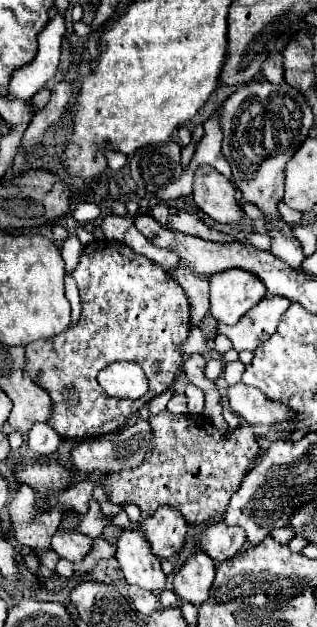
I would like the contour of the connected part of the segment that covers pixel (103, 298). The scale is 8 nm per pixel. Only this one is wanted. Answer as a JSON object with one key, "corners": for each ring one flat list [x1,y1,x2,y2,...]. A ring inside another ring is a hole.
{"corners":[[107,239,91,241,81,253,79,265,75,267,73,277,77,281,79,295,81,295,79,323,71,325,67,331,63,331,61,335,55,335,53,339,45,339,41,343,29,343,25,357,27,357,27,371,31,379,39,387,43,387,53,401,53,413,51,413,49,425,59,435,81,441,87,437,95,437,97,433,117,431,145,403,149,403,153,397,157,397,159,393,171,387,183,363,181,345,189,337,191,305,181,285,167,271,163,271,163,267,145,259,143,255,137,255,125,243,119,243,119,241,107,241],[115,361,133,361,143,367,149,379,149,391,141,399,133,401,133,399,111,397,99,387,97,373],[155,363,161,367,161,371,153,371]]}

